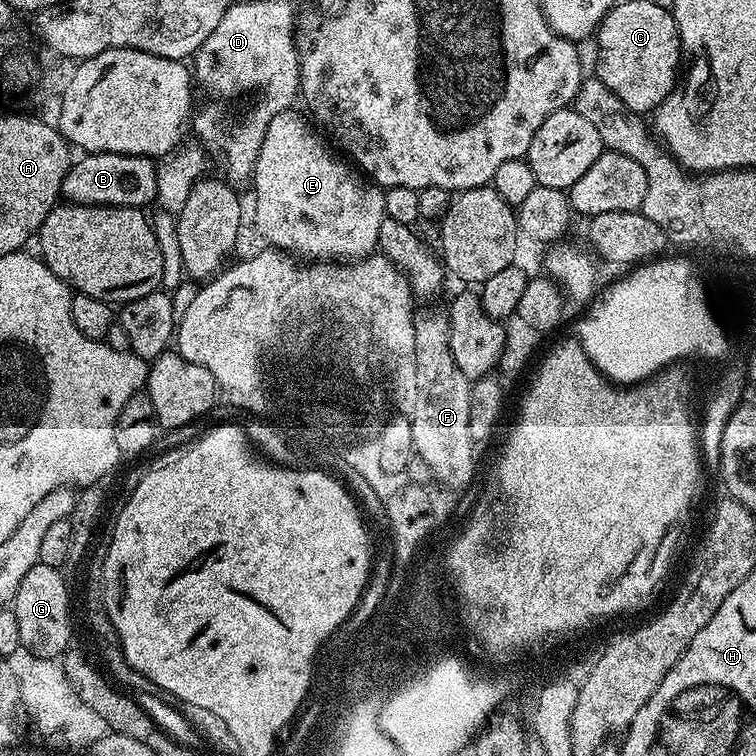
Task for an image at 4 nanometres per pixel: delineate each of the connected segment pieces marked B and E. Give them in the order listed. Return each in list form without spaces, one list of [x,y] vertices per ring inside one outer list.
[[[89,152],[81,155],[69,168],[66,178],[60,187],[60,195],[65,201],[74,204],[95,204],[110,208],[138,208],[147,209],[148,203],[156,200],[156,177],[158,168],[146,156],[127,156],[117,152]]]
[[[283,112],[270,122],[266,138],[262,138],[262,150],[258,150],[256,170],[250,177],[259,184],[257,210],[265,236],[272,247],[296,258],[309,256],[312,262],[352,262],[373,255],[385,219],[383,191],[332,156],[312,133],[313,125],[294,113]]]

